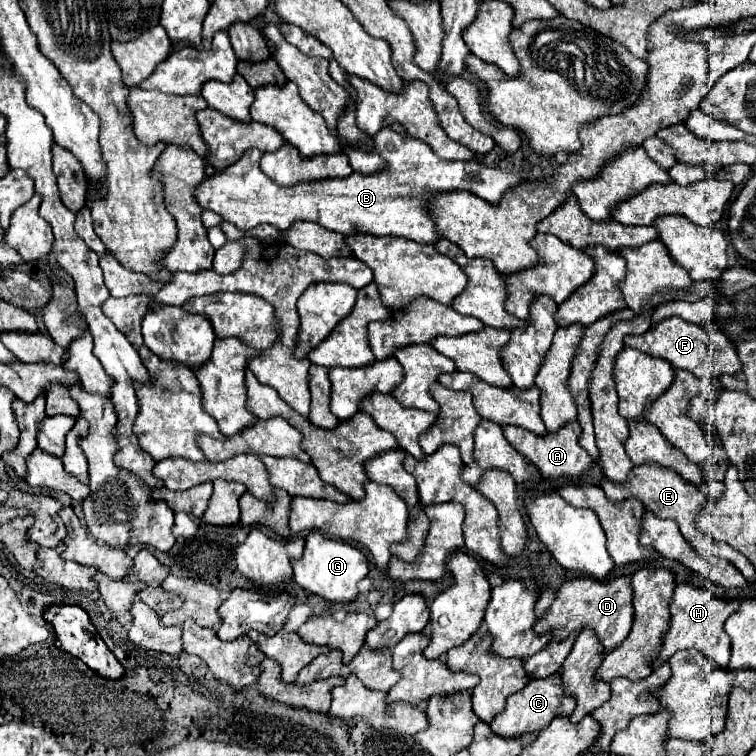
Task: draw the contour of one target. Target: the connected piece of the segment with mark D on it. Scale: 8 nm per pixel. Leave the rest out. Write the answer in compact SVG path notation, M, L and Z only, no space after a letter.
M617 577L609 581L595 579L573 579L563 583L553 605L535 623L533 631L537 635L551 635L553 641L565 641L571 633L591 629L605 653L617 649L631 631L633 609L631 609L631 577Z

